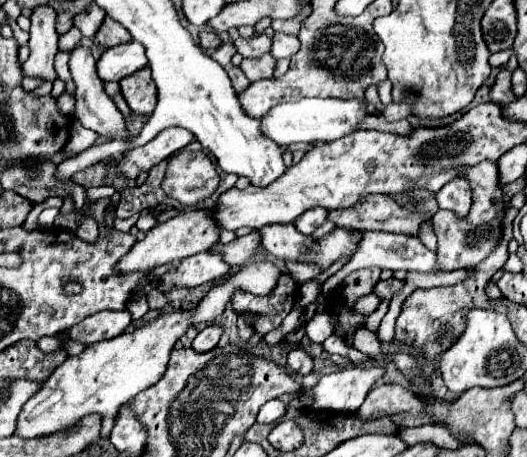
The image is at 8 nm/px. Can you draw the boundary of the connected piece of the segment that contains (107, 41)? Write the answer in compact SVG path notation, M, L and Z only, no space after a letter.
M109 16L105 18L105 22L103 22L103 26L101 26L101 30L95 34L95 38L93 38L93 42L99 46L99 48L113 48L113 46L119 46L119 44L127 44L127 42L131 42L133 38L131 38L131 34L123 28L123 26L119 26L119 22L113 22Z

